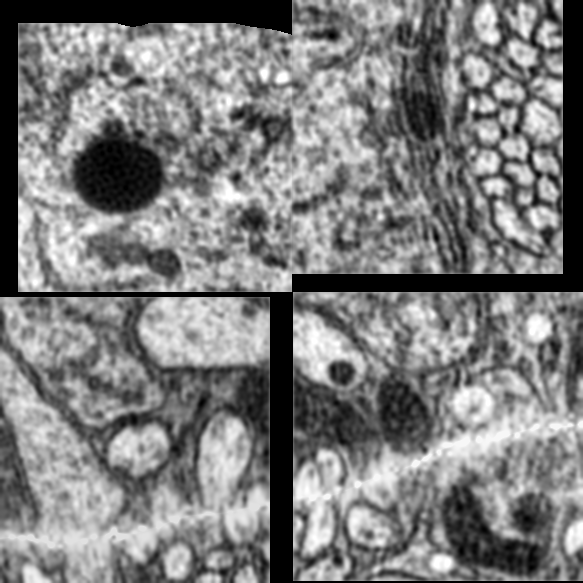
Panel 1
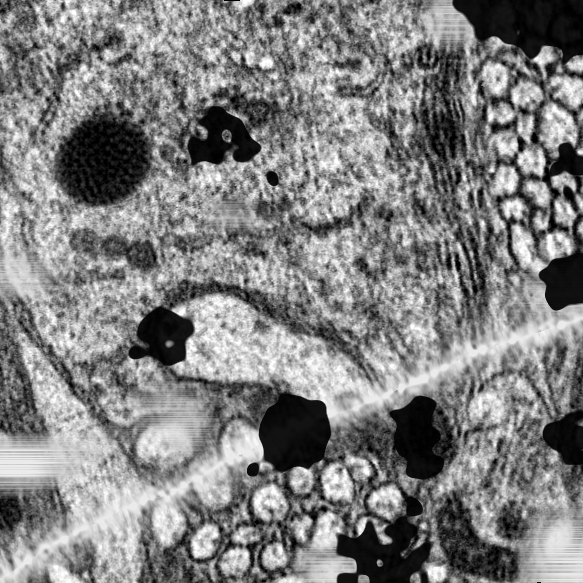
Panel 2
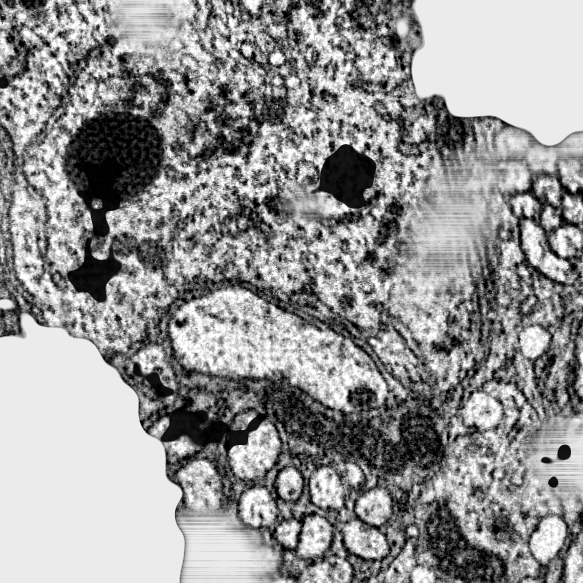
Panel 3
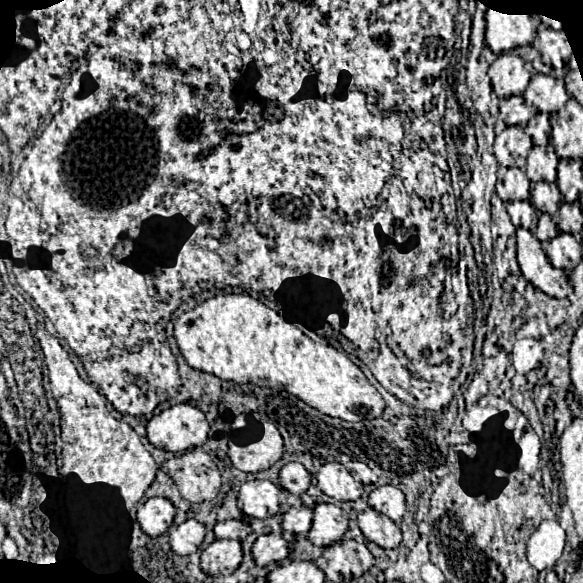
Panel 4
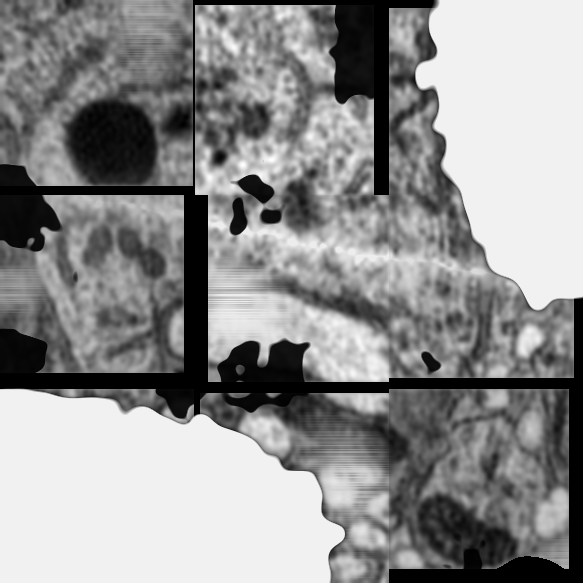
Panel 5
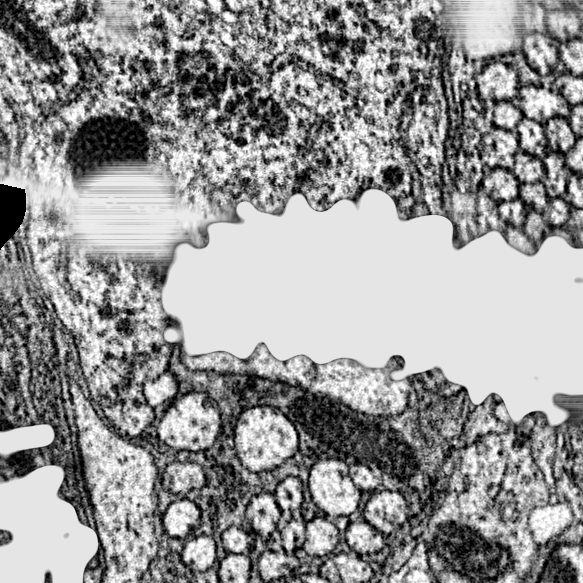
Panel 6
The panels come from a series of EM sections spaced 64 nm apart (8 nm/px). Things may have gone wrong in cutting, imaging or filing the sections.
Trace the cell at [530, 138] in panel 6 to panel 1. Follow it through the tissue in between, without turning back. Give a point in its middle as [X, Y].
[509, 116]

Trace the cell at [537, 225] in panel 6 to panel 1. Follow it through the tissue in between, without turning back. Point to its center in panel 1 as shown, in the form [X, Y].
[525, 198]

